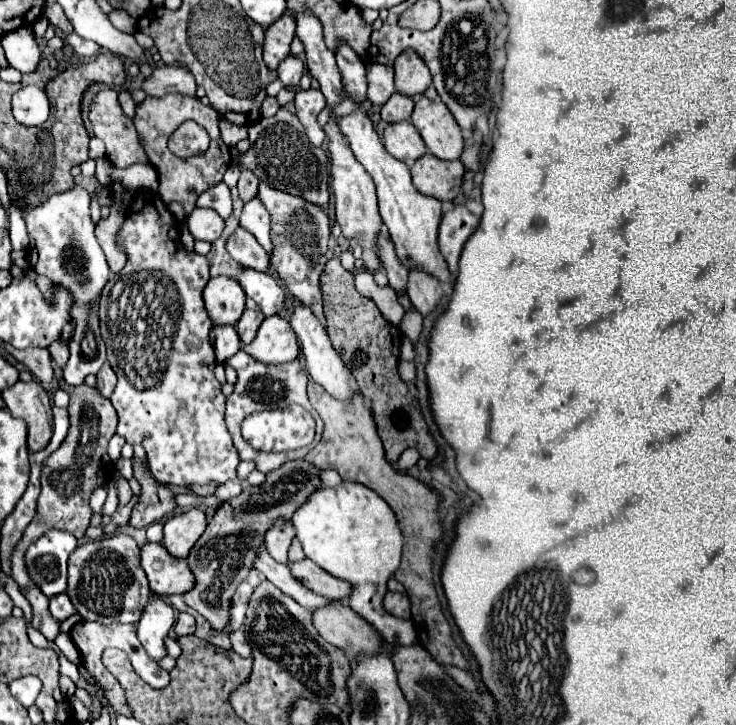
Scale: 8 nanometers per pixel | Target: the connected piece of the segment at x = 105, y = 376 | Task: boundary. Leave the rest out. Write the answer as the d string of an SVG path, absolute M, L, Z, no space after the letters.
M105 362L103 368L99 370L97 374L97 390L105 396L105 398L111 398L113 390L115 390L115 384L117 384L117 376L115 372L111 370L111 366Z

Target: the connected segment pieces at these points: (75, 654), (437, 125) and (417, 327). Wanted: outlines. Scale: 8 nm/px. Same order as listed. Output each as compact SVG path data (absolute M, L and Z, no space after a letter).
M59 633L54 640L57 648L77 666L81 663L79 650L76 649L71 636L68 633Z
M421 96L415 102L411 124L415 124L427 150L433 156L441 160L457 160L461 156L461 150L465 146L461 130L439 98L429 100L427 96Z
M415 306L411 308L411 310L407 310L405 312L405 316L401 318L401 322L399 322L399 330L403 332L403 336L407 336L411 342L415 342L417 340L417 336L419 336L419 332L421 332L421 314L415 310Z

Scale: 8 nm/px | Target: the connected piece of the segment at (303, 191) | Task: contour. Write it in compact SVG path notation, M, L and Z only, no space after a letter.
M279 108L279 112L271 118L261 118L257 124L249 126L251 148L247 152L239 152L231 148L231 156L235 162L241 162L243 168L249 168L257 174L261 182L267 182L275 190L283 190L295 196L305 198L317 206L327 208L329 204L329 158L325 150L315 148L297 118L297 114L287 108Z

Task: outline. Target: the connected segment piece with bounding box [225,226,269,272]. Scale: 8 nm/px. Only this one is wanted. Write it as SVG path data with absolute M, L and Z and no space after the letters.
M241 226L235 228L235 232L229 236L225 248L229 256L239 264L247 264L249 268L255 268L259 272L265 272L269 268L267 252L261 248L255 236L251 236L251 232L247 232Z

